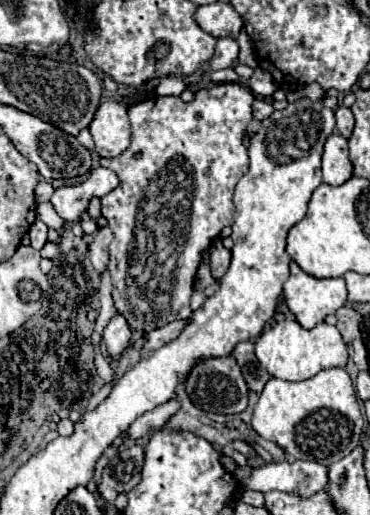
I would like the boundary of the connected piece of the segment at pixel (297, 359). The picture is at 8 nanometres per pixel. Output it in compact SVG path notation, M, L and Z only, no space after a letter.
M282 320L264 328L262 334L254 340L254 352L264 370L274 378L282 380L308 380L318 374L322 368L340 366L344 368L348 362L348 346L344 344L336 326L320 322L318 326L306 330L296 320Z

